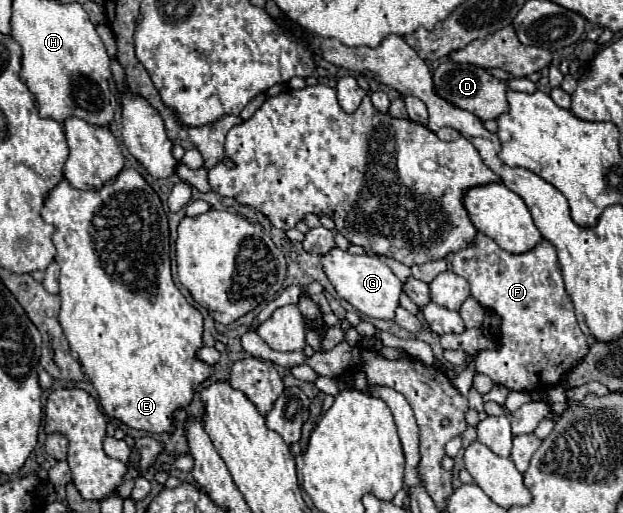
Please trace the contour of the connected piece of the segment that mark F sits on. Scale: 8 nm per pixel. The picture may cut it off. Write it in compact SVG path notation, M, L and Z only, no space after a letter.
M479 232L475 246L455 254L453 272L471 284L471 296L485 310L501 316L499 348L481 350L475 356L477 372L487 374L495 384L525 392L549 388L561 382L587 354L587 336L577 324L551 242L543 240L525 254L511 254Z

